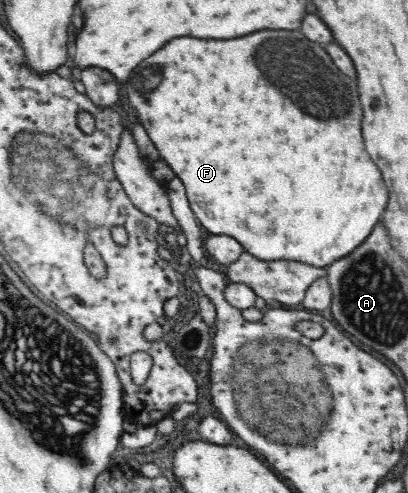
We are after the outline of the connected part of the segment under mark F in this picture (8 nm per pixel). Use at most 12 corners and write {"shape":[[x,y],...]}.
{"shape":[[299,29],[125,83],[211,234],[327,268],[389,199]]}

